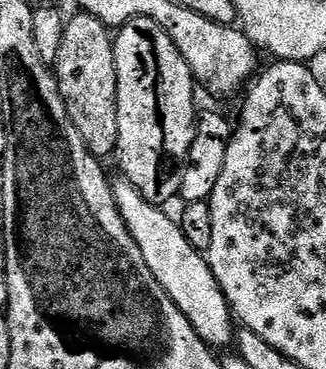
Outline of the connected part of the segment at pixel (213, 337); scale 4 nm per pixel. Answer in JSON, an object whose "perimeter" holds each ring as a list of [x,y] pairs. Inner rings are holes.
{"perimeter":[[[119,180],[111,187],[117,208],[137,244],[141,248],[141,256],[145,256],[145,264],[149,264],[149,272],[165,288],[169,300],[181,308],[185,320],[193,324],[197,336],[212,348],[232,345],[237,333],[233,321],[231,306],[225,300],[213,272],[209,268],[206,257],[185,240],[185,232],[179,227],[174,217],[170,218],[166,209],[149,204],[137,188],[126,180]]]}

